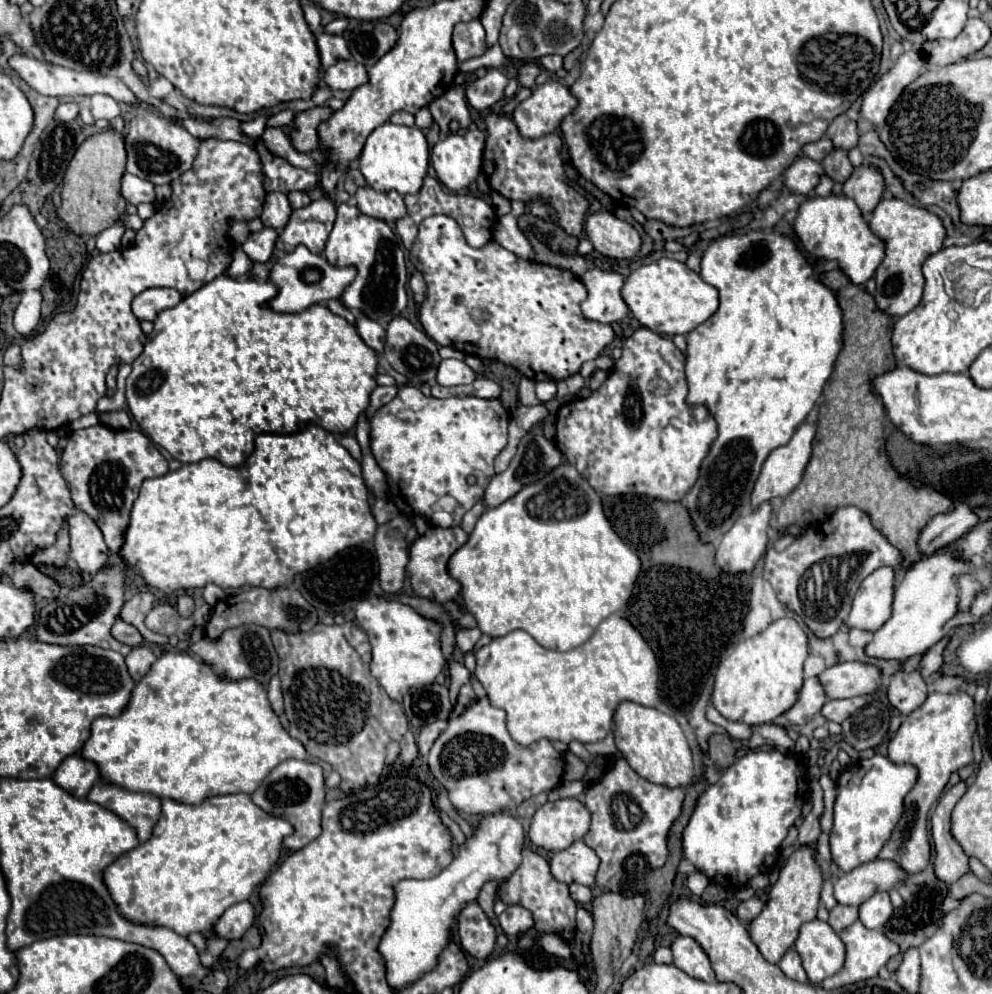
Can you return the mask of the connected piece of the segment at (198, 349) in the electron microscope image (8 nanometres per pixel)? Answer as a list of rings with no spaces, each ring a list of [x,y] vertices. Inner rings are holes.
[[[218,276],[212,282],[198,288],[196,292],[192,292],[190,296],[186,296],[184,300],[180,300],[180,304],[176,304],[174,308],[166,308],[166,310],[158,312],[158,316],[154,320],[154,330],[148,334],[144,352],[134,360],[132,372],[126,378],[126,402],[128,402],[130,414],[138,422],[140,430],[154,444],[168,450],[172,454],[172,458],[180,460],[182,464],[200,462],[204,458],[214,458],[228,468],[240,466],[252,454],[254,438],[258,434],[264,434],[264,432],[292,434],[292,432],[298,432],[300,428],[304,428],[304,424],[308,424],[308,422],[314,422],[332,434],[348,432],[356,424],[358,416],[366,410],[370,392],[376,388],[376,364],[378,364],[376,352],[372,348],[368,348],[364,344],[364,340],[360,340],[360,336],[352,324],[348,324],[342,316],[332,314],[322,304],[314,304],[298,314],[278,314],[268,308],[262,308],[262,304],[268,302],[274,294],[276,294],[276,286],[270,282],[254,282],[252,278],[248,278],[246,282],[238,282],[228,276]]]

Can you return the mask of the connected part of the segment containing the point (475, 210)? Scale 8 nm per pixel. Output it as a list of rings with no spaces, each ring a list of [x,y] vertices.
[[[430,174],[424,178],[424,186],[420,188],[420,192],[418,194],[412,194],[412,196],[410,194],[404,196],[404,202],[406,202],[408,214],[396,222],[396,232],[402,238],[402,244],[406,248],[412,248],[412,242],[416,238],[416,232],[418,232],[420,222],[424,218],[428,218],[428,216],[434,216],[434,214],[452,216],[460,224],[460,228],[462,228],[468,244],[474,246],[474,248],[482,248],[482,246],[486,246],[492,240],[492,228],[494,228],[494,222],[496,222],[494,208],[490,204],[486,204],[482,198],[472,196],[472,194],[452,194],[452,192],[444,192],[442,184],[436,178],[432,178]]]

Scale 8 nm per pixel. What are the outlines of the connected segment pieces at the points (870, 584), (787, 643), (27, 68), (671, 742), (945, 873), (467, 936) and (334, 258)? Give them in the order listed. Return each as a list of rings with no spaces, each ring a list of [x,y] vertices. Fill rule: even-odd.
[[[882,566],[874,570],[858,588],[850,616],[846,620],[848,628],[878,630],[892,614],[894,600],[894,568]]]
[[[794,618],[774,620],[764,632],[738,642],[720,662],[712,692],[714,708],[734,722],[748,726],[772,722],[792,708],[804,680],[804,660],[808,658],[808,636]]]
[[[12,56],[10,62],[8,62],[20,76],[22,80],[32,86],[36,92],[44,94],[44,96],[92,96],[92,94],[106,94],[106,96],[112,96],[116,102],[124,102],[128,106],[132,106],[134,110],[152,110],[156,112],[148,102],[140,100],[134,96],[134,92],[130,92],[130,88],[114,78],[114,76],[100,76],[100,74],[94,74],[94,72],[78,72],[78,70],[70,70],[70,68],[64,68],[64,66],[56,66],[56,64],[48,64],[48,62],[40,62],[32,56]]]
[[[622,702],[614,714],[616,722],[616,746],[622,752],[622,756],[628,760],[628,764],[648,782],[666,786],[666,788],[686,788],[694,780],[694,764],[692,764],[692,752],[684,738],[682,728],[678,722],[656,710],[646,708],[634,702]]]
[[[958,782],[952,786],[938,802],[934,814],[932,814],[932,838],[934,838],[934,848],[936,848],[936,858],[934,858],[934,872],[936,876],[952,884],[956,882],[962,874],[966,874],[968,868],[968,856],[964,854],[962,846],[954,840],[950,832],[950,816],[956,806],[956,802],[964,796],[966,784]]]
[[[476,900],[468,902],[458,916],[460,946],[474,958],[488,958],[496,944],[496,928]]]
[[[340,204],[334,228],[326,242],[324,256],[332,266],[356,268],[356,278],[340,296],[340,302],[346,308],[350,308],[356,316],[368,316],[370,320],[388,326],[396,316],[404,312],[408,304],[406,260],[404,260],[404,252],[400,250],[400,240],[384,220],[382,222],[374,220],[362,214],[356,206]]]

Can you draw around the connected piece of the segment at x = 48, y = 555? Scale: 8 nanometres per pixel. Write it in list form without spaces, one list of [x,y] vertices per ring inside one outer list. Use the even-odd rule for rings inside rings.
[[[68,520],[62,522],[62,528],[56,534],[56,542],[52,546],[40,548],[32,554],[32,564],[52,564],[64,566],[68,558]]]

